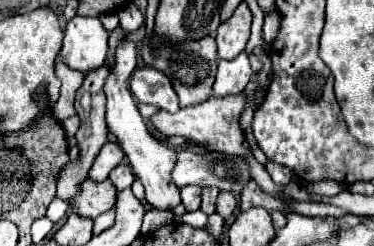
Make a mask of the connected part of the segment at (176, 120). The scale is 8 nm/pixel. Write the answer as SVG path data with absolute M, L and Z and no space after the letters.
M245 93L227 95L227 97L211 97L211 99L207 99L205 103L179 109L177 113L161 111L161 113L157 113L155 117L151 117L151 123L153 123L153 127L155 127L159 133L163 133L165 137L181 135L181 137L187 137L187 139L195 141L197 145L205 147L205 149L211 151L211 153L223 153L223 155L241 157L241 159L249 165L249 169L253 169L253 181L259 183L261 189L265 189L267 193L273 193L275 197L281 197L283 185L273 183L273 179L271 179L271 175L267 173L267 169L253 159L251 151L247 151L247 149L243 147L243 143L239 143L239 119L241 119L241 113L243 113L243 109L245 109L245 103L247 103L247 95L245 95Z

